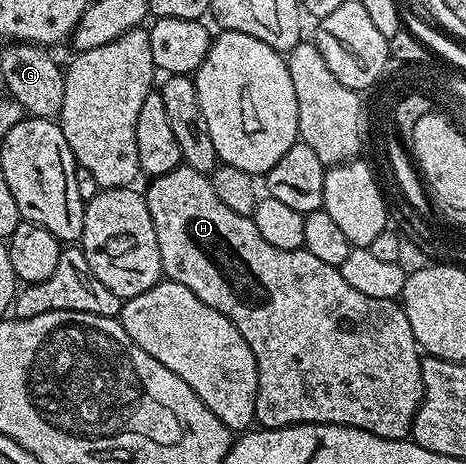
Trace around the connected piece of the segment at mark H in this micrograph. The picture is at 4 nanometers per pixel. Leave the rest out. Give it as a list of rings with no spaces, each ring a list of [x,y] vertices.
[[[181,163],[177,169],[170,171],[161,177],[153,177],[147,182],[146,196],[150,215],[154,219],[154,227],[158,235],[158,255],[162,259],[164,268],[163,276],[170,281],[182,283],[182,287],[190,287],[206,307],[214,307],[246,339],[250,351],[256,360],[258,371],[258,387],[260,392],[256,394],[256,419],[255,424],[261,429],[281,429],[291,425],[345,425],[362,431],[370,431],[382,439],[394,439],[403,441],[411,434],[412,421],[416,418],[416,412],[420,401],[424,398],[424,384],[422,383],[422,371],[420,370],[420,358],[422,350],[416,344],[414,331],[410,331],[410,319],[406,319],[403,304],[396,299],[370,299],[370,295],[362,295],[355,287],[350,287],[346,279],[342,279],[339,268],[330,263],[322,263],[303,249],[294,251],[282,251],[273,247],[258,235],[258,227],[251,217],[238,215],[238,211],[230,211],[218,194],[214,192],[211,180],[205,174],[194,171],[190,166]]]

